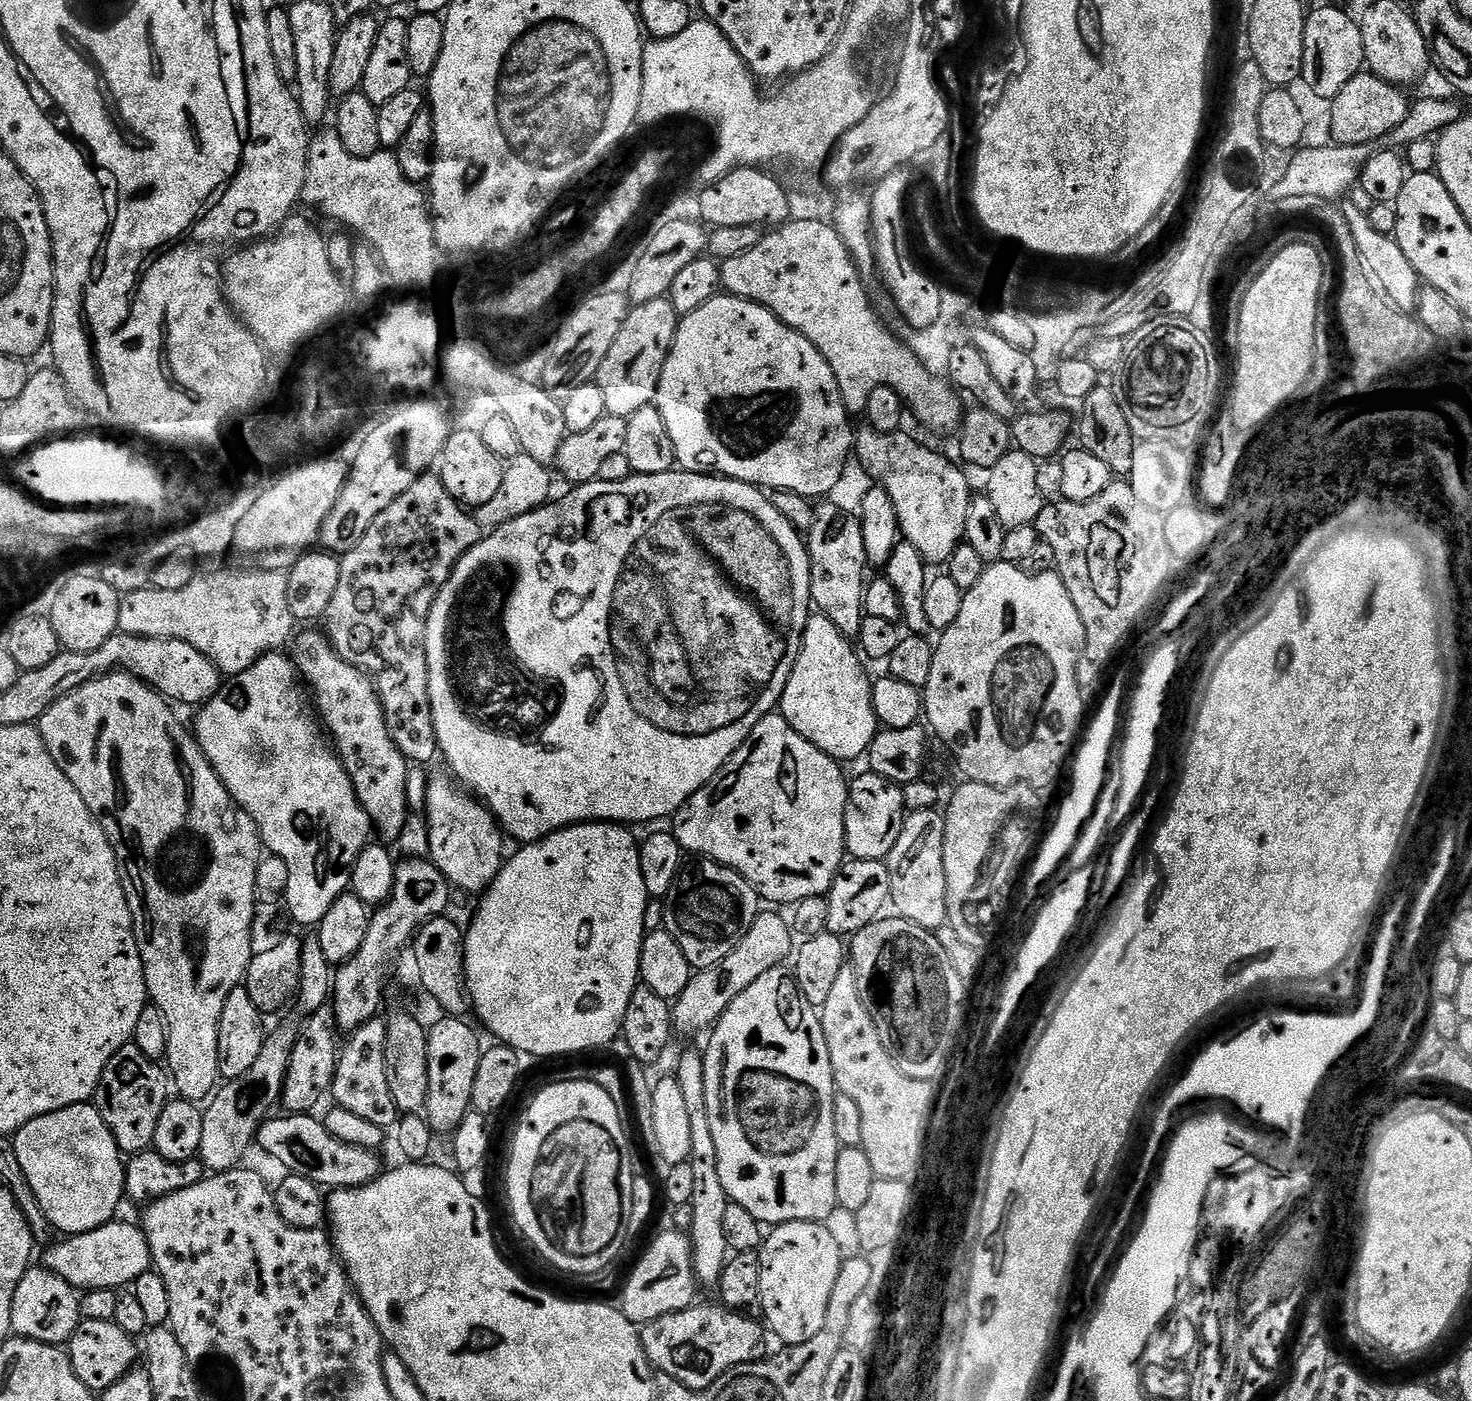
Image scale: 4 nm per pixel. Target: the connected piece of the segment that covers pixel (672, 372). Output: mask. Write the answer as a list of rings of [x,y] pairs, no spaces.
[[[717,294],[710,302],[706,302],[706,306],[698,306],[694,314],[683,317],[677,323],[676,337],[666,358],[662,378],[658,382],[654,405],[661,414],[666,434],[673,444],[675,463],[683,471],[729,476],[731,480],[755,484],[761,490],[793,492],[809,498],[827,497],[834,486],[841,484],[844,467],[847,466],[848,459],[854,452],[854,424],[851,424],[853,421],[842,402],[842,394],[838,390],[834,370],[830,370],[826,358],[822,358],[820,351],[803,334],[783,324],[769,308],[763,308],[761,304],[755,304],[752,300],[743,300],[741,296]]]

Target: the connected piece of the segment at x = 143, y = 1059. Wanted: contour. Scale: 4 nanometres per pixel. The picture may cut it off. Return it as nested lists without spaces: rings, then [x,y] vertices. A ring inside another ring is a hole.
[[[135,1043],[118,1050],[118,1054],[114,1054],[110,1062],[106,1062],[106,1070],[102,1070],[102,1078],[96,1087],[94,1103],[106,1126],[110,1126],[110,1134],[114,1134],[114,1142],[118,1142],[121,1153],[139,1154],[152,1148],[154,1130],[158,1130],[158,1118],[162,1118],[162,1110],[170,1099],[168,1088],[170,1092],[170,1080],[165,1069],[146,1054],[142,1054],[142,1050],[138,1050]]]

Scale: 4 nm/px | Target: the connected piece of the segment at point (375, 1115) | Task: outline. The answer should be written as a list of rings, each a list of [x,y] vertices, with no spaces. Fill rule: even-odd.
[[[377,1018],[366,1022],[347,1037],[348,1045],[343,1045],[330,1093],[339,1107],[350,1110],[350,1114],[359,1114],[366,1118],[366,1122],[374,1122],[374,1126],[385,1130],[391,1129],[398,1120],[396,1103],[390,1094],[390,1082],[386,1082],[387,1029],[387,1023]]]

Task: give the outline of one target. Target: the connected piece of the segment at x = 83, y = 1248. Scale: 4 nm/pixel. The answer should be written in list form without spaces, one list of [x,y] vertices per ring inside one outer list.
[[[113,1222],[98,1230],[90,1230],[86,1234],[69,1236],[53,1243],[42,1260],[43,1267],[49,1272],[58,1274],[65,1282],[77,1290],[93,1288],[111,1288],[124,1290],[135,1285],[136,1279],[152,1268],[152,1255],[148,1240],[144,1236],[143,1227],[132,1224]]]

